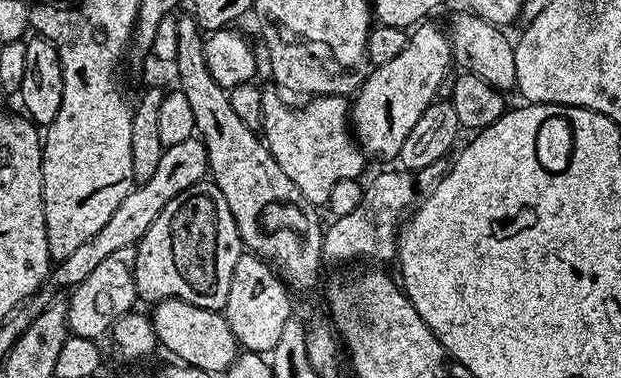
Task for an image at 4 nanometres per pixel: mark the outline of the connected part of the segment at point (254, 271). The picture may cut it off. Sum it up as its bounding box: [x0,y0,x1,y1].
[222,254,293,352]

